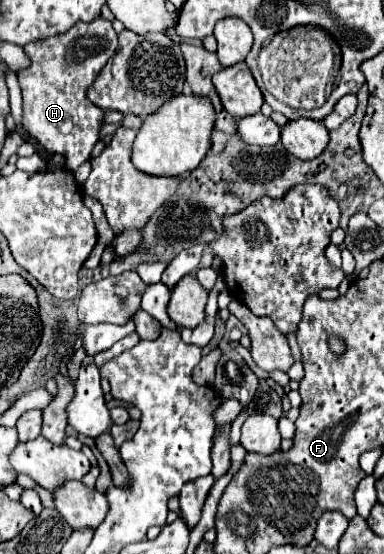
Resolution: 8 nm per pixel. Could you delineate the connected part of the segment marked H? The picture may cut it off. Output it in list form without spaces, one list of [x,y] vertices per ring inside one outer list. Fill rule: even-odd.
[[[99,17],[91,23],[75,23],[69,31],[61,35],[53,35],[49,39],[31,41],[23,47],[27,57],[31,59],[31,65],[19,71],[19,85],[23,93],[23,119],[21,125],[49,151],[49,153],[65,153],[67,155],[67,167],[77,169],[81,163],[85,163],[91,157],[93,145],[99,141],[99,129],[103,125],[103,109],[95,107],[87,97],[87,87],[95,81],[103,65],[109,61],[109,57],[117,49],[117,33],[111,27],[111,21]]]

